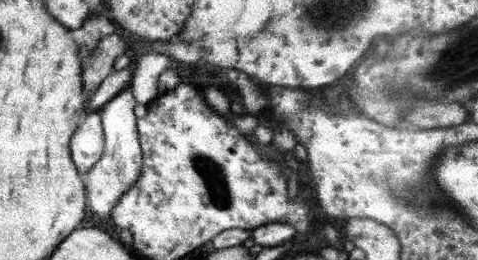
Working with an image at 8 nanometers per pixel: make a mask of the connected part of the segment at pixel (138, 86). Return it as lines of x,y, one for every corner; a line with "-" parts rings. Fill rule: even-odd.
145,46
145,53
137,59
131,81
131,91
141,105
151,103
159,94
157,81
163,71
171,68
178,73
179,62
-
154,50
154,51
153,51

